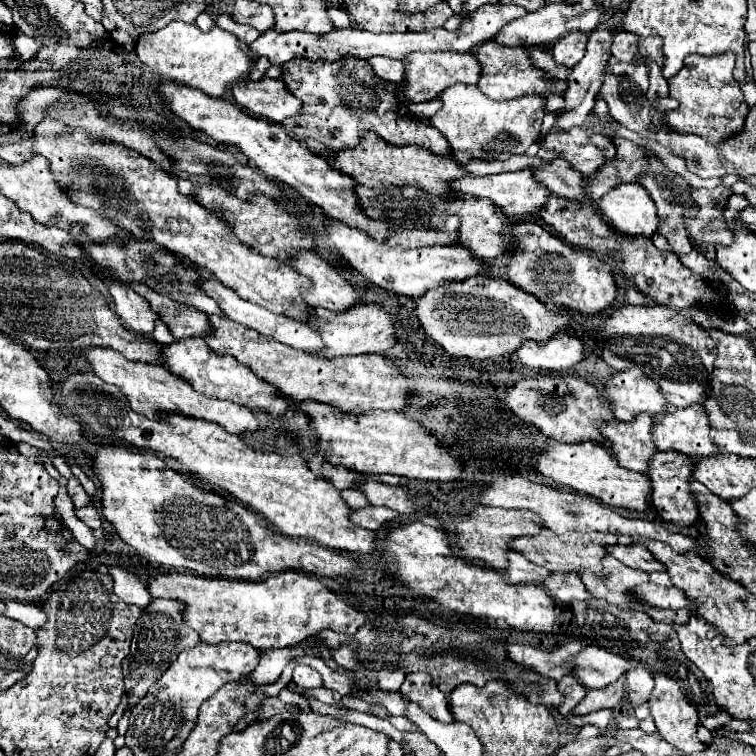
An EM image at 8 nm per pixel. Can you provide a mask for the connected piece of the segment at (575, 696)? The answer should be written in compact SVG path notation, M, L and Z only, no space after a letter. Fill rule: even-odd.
M565 675L559 683L557 683L559 693L563 693L563 701L557 707L559 715L569 715L571 709L585 697L585 687L573 677L573 675Z

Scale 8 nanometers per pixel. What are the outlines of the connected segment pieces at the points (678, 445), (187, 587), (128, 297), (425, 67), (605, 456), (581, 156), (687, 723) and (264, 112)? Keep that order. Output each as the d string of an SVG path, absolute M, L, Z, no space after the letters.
M699 403L691 405L687 409L677 409L677 413L655 415L653 435L659 437L661 451L677 451L677 453L685 453L687 457L693 457L693 459L717 457L717 455L721 455L721 449L719 449L719 445L713 445L709 433L711 433L711 423L707 419L705 407Z
M297 571L275 573L257 581L209 579L191 573L159 573L147 579L153 599L175 599L185 605L183 621L195 629L203 643L243 641L255 649L281 649L303 641L323 629L355 635L365 623L365 615L349 607L339 595L331 593L317 579Z
M111 285L109 293L115 303L115 313L121 323L141 335L151 335L157 315L151 311L151 305L137 295L129 285Z
M411 53L405 63L405 87L399 91L407 101L431 101L451 85L477 85L479 77L481 65L471 53Z
M549 443L543 453L537 457L537 471L555 483L571 487L579 493L597 497L601 503L609 507L621 507L629 511L645 511L649 507L649 477L643 473L635 473L623 469L613 451L603 443Z
M575 127L569 131L551 131L543 143L541 149L555 151L561 159L569 161L573 169L581 171L583 175L597 173L605 161L611 161L615 157L615 143L611 137L603 133L593 133L591 129Z
M663 673L655 675L655 689L651 693L649 707L651 707L653 721L657 725L657 731L667 743L671 743L673 747L681 749L683 753L695 753L695 751L705 749L705 745L697 739L697 727L701 723L699 715L697 715L697 709L685 699L685 695L681 693L679 685L671 677L667 677Z
M261 79L261 81L237 81L231 95L237 105L247 109L251 115L281 123L285 117L301 113L301 101L287 93L283 81Z

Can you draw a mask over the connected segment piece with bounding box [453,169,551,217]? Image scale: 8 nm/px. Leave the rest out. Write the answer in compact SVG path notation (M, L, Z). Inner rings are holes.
M521 169L513 173L499 173L499 175L487 175L487 177L463 177L461 181L453 183L453 189L471 197L487 197L493 201L497 209L501 209L509 217L535 215L545 207L551 195L551 191L543 183L533 179L533 169Z

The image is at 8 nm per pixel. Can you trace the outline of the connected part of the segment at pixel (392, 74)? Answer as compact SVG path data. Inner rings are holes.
M373 57L373 59L369 59L369 65L377 73L377 77L381 77L385 81L395 81L397 83L403 77L401 61L393 61L393 59L387 59L387 57Z

